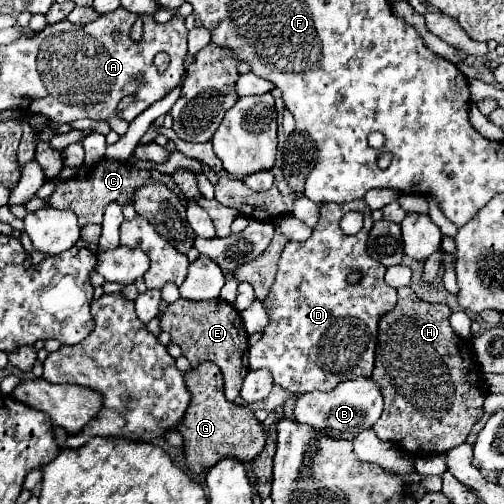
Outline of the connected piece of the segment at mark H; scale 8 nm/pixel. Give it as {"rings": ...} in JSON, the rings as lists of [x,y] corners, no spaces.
{"rings":[[[410,287],[398,289],[398,305],[380,319],[376,367],[372,379],[380,385],[384,395],[384,411],[374,427],[376,435],[384,441],[394,441],[412,455],[442,453],[456,445],[462,445],[472,427],[482,419],[482,405],[488,395],[482,373],[476,367],[474,357],[466,355],[464,345],[450,327],[450,307],[442,303],[424,303]]]}

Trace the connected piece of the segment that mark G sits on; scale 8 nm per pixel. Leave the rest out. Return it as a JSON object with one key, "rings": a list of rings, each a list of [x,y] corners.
{"rings":[[[200,363],[196,369],[188,371],[184,375],[186,387],[192,395],[190,407],[184,415],[184,421],[180,423],[178,431],[184,437],[186,447],[186,465],[194,475],[206,473],[220,457],[236,457],[238,461],[254,461],[266,443],[266,435],[262,429],[262,423],[254,417],[250,407],[240,407],[230,403],[224,397],[222,389],[222,373],[214,363]]]}

